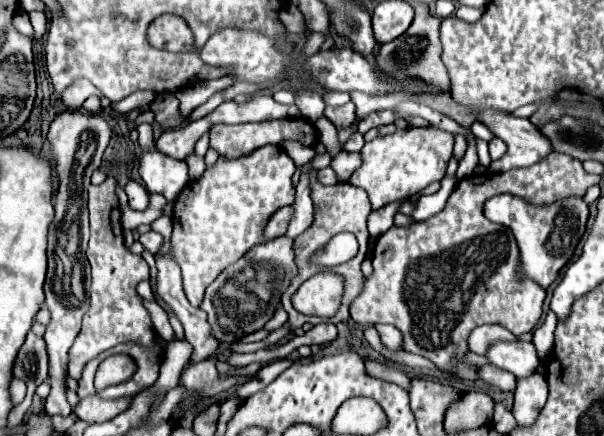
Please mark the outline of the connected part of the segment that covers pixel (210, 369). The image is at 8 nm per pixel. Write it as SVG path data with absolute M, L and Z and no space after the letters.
M202 360L194 366L190 366L184 374L182 374L182 380L180 380L188 390L198 390L202 392L202 396L214 396L218 392L224 392L232 386L238 386L242 382L246 382L246 378L226 378L222 380L218 376L218 370L216 370L216 362L214 360Z

